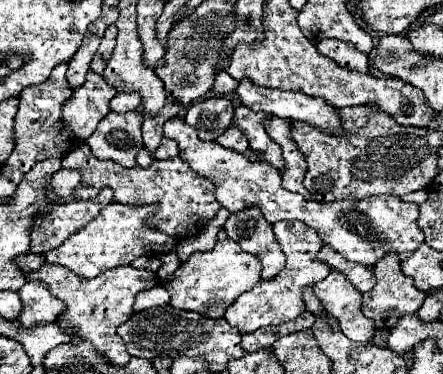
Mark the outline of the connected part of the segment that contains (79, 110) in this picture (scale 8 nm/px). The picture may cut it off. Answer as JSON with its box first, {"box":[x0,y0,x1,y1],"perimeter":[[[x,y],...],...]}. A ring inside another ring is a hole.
{"box":[62,71,118,139],"perimeter":[[[88,71],[86,83],[78,89],[74,89],[72,97],[62,107],[62,121],[64,125],[70,125],[70,129],[80,139],[88,139],[100,119],[104,119],[110,113],[110,99],[118,91],[110,87],[100,75],[94,71]]]}

